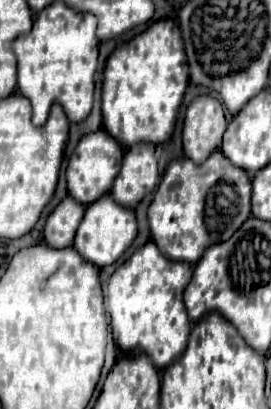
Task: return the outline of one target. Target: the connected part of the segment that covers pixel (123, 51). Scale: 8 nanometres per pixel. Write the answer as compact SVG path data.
M158 20L146 32L118 46L106 62L102 84L104 130L124 148L140 142L168 142L174 134L186 86L188 64L180 28L174 20Z

